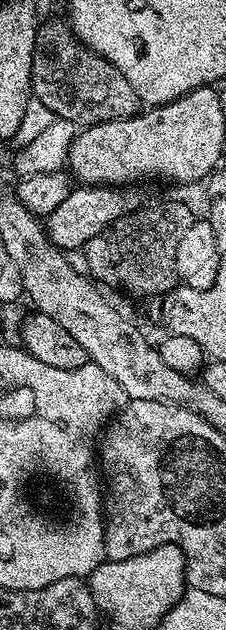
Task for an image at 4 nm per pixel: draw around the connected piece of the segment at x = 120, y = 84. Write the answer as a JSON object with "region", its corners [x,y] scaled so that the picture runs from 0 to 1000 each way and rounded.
{"region":[[[190,30],[168,40],[168,56],[137,108],[146,154],[195,163],[265,190],[336,200],[456,197],[611,183],[628,157],[584,143],[566,124],[451,89],[345,68],[345,56],[279,30]]]}

